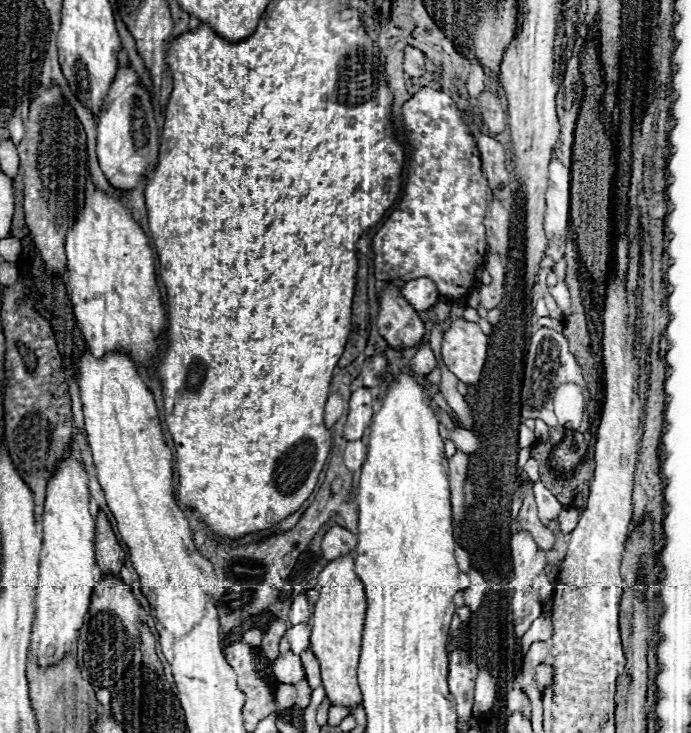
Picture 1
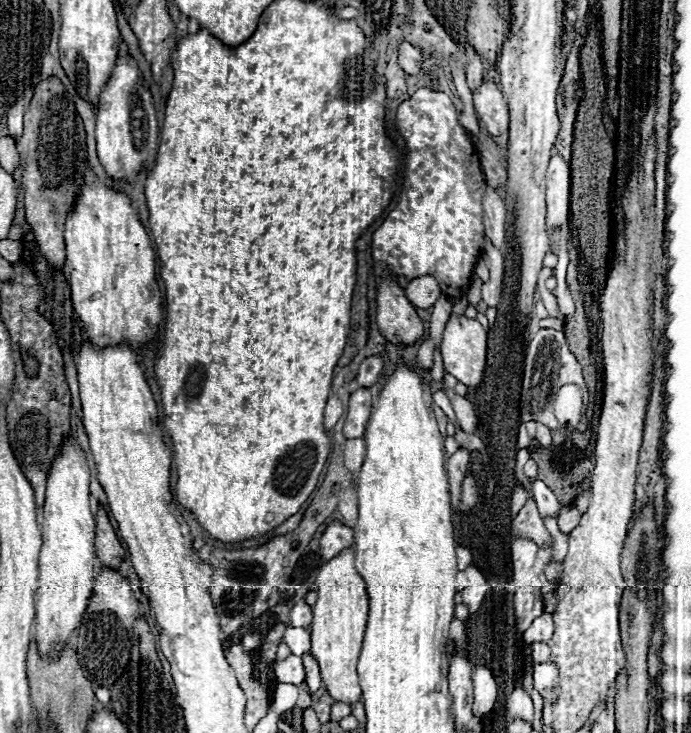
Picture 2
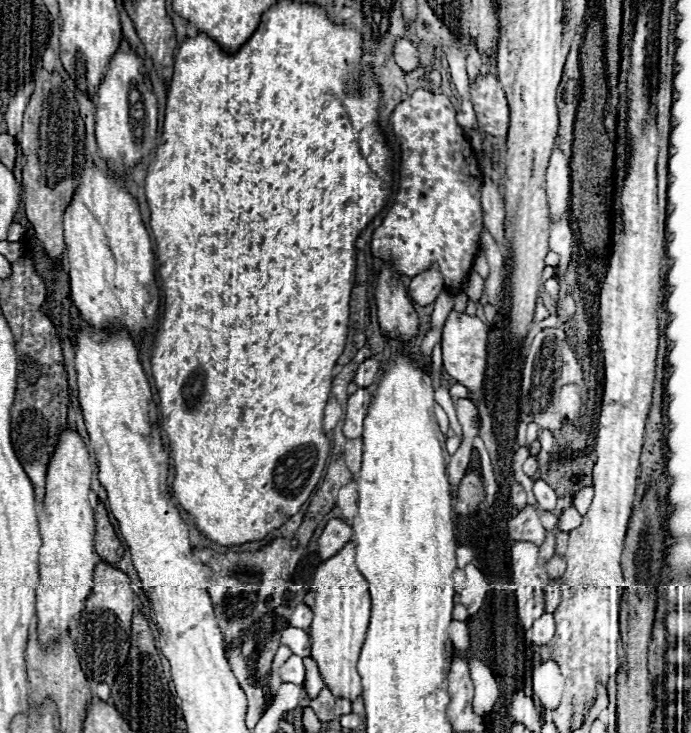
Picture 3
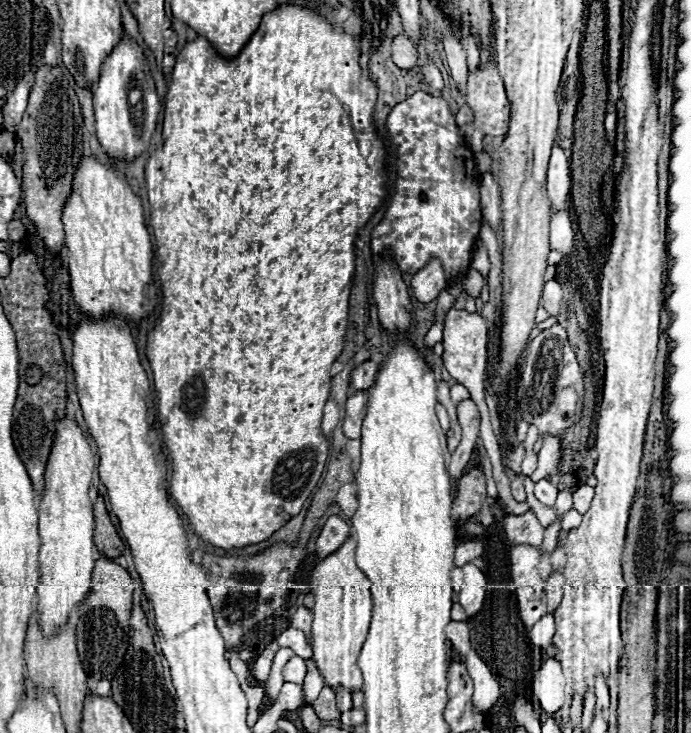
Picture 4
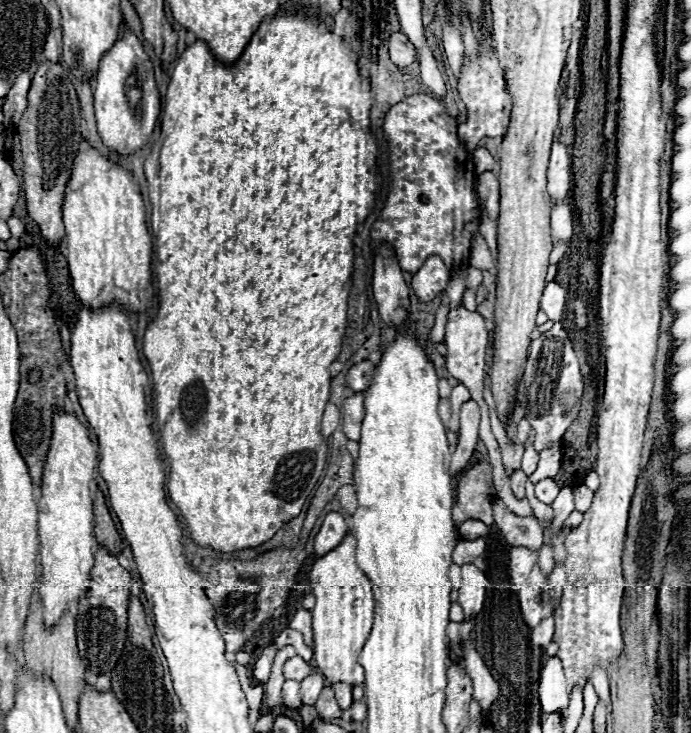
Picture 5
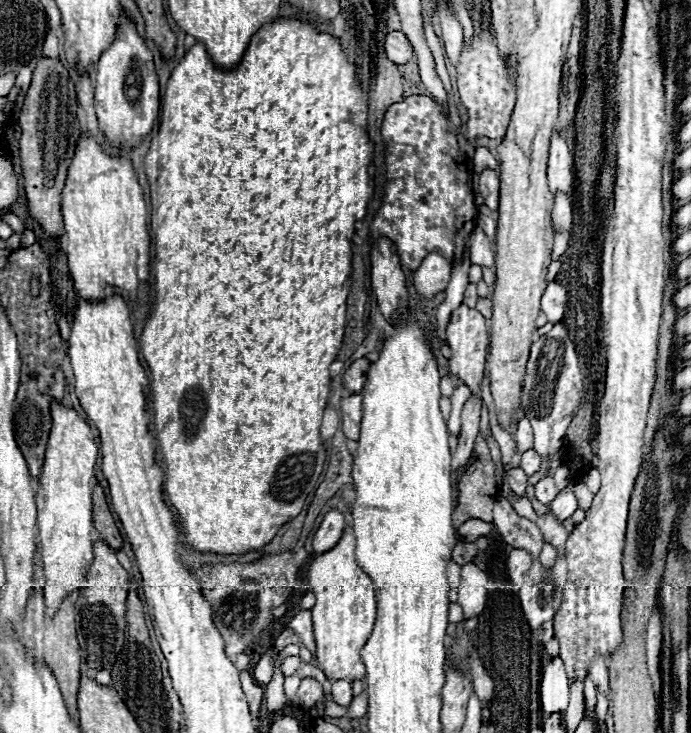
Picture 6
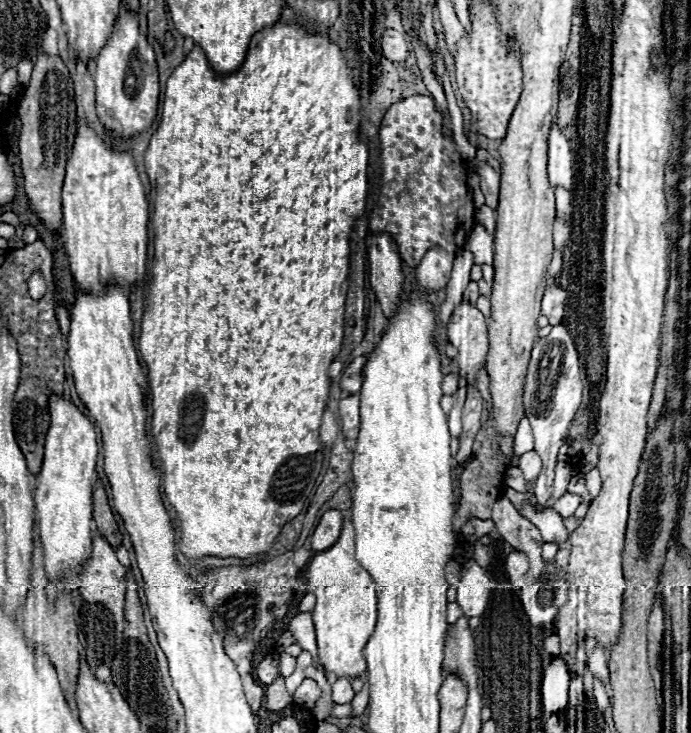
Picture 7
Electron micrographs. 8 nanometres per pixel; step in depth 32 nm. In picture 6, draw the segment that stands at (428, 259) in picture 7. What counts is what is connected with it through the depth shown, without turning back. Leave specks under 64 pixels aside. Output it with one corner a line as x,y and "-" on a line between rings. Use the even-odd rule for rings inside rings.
430,252
414,272
416,292
424,298
432,298
446,288
450,280
450,270
452,264
448,258
444,258
440,252

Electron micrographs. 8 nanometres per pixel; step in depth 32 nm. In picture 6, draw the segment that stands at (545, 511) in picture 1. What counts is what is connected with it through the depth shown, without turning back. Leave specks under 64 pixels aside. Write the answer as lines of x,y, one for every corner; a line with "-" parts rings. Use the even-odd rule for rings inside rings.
546,474
544,478
540,478
538,484
534,486
534,490
536,490
536,498
538,498
542,504
552,502
554,496
556,496
556,488
554,488
554,478
552,478
552,474

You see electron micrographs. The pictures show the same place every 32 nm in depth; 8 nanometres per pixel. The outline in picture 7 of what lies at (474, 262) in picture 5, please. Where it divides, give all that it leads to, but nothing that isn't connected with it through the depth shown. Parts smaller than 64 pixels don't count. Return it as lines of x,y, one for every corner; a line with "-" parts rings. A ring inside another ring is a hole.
474,226
472,232
468,234
468,240
466,240
464,248
474,254
474,262
476,264
492,264
494,236
486,228

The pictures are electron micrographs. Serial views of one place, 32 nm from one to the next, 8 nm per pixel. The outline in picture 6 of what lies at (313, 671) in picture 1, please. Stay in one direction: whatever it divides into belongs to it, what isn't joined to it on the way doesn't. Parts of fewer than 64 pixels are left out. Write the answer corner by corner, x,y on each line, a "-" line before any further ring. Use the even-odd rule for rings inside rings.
304,678
298,688
298,700
302,706
312,708
322,698
322,686
314,678

